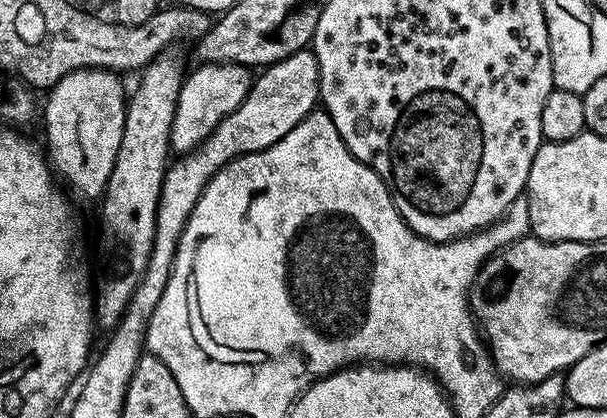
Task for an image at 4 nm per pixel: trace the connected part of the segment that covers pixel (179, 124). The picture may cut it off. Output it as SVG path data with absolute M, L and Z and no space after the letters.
M207 62L197 65L182 80L180 96L176 100L176 116L172 116L170 149L175 155L189 154L246 99L252 74L249 69L235 62Z

